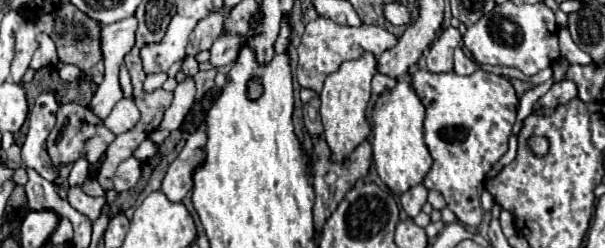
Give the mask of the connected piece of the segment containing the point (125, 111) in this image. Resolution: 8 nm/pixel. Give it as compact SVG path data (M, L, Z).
M120 99L114 105L112 113L104 119L104 127L110 129L114 135L120 135L120 133L132 129L138 123L138 119L140 119L140 111L134 105L134 101L132 99Z

